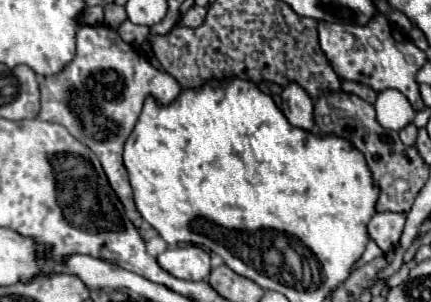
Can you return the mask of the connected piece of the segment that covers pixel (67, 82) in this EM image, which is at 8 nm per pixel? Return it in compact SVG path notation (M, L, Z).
M83 25L77 29L77 51L71 63L59 73L39 81L41 111L39 119L63 125L75 139L97 153L103 171L113 191L121 197L127 209L135 209L129 177L123 165L123 143L133 131L147 95L169 103L177 97L181 87L173 77L157 71L139 51L125 43L115 29L107 25Z

